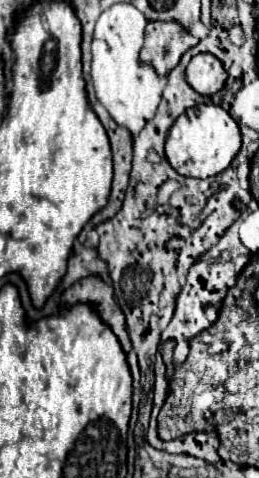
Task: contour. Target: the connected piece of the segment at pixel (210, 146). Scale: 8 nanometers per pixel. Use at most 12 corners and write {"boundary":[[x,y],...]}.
{"boundary":[[201,103],[175,119],[165,155],[183,177],[213,177],[241,149],[237,121]]}

